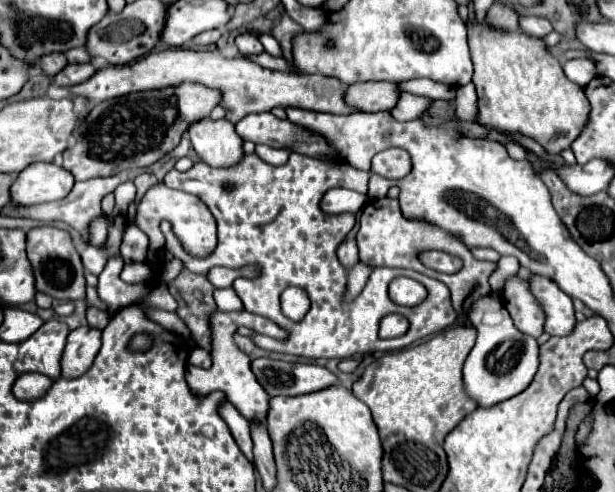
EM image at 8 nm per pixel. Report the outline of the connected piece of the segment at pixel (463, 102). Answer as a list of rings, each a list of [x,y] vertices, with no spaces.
[[[472,82],[456,88],[456,117],[465,121],[477,123],[478,96]]]

